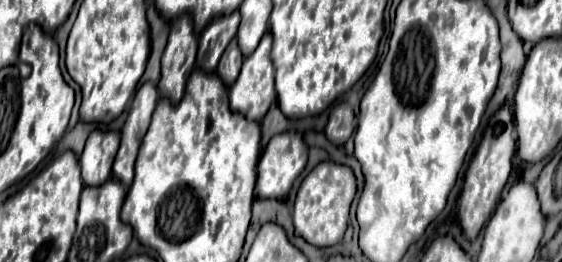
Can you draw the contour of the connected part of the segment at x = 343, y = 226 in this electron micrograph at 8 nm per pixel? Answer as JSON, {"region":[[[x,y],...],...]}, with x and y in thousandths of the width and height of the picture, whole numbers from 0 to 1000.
{"region":[[[568,618],[536,695],[525,756],[525,794],[521,794],[521,855],[525,885],[539,901],[550,931],[557,939],[593,939],[607,924],[614,878],[617,878],[617,840],[621,840],[621,794],[625,771],[635,740],[635,679],[628,664],[625,634],[614,626],[596,626],[596,618]]]}

